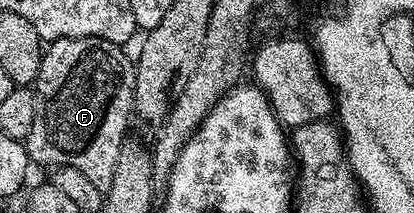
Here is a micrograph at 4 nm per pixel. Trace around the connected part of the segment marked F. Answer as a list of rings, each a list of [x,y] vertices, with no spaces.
[[[96,36],[85,38],[61,38],[46,45],[39,77],[35,79],[37,118],[33,118],[33,130],[25,141],[27,158],[32,165],[51,164],[81,170],[93,186],[108,189],[113,182],[117,158],[128,139],[127,119],[133,116],[135,103],[135,65],[123,53],[122,47]]]

